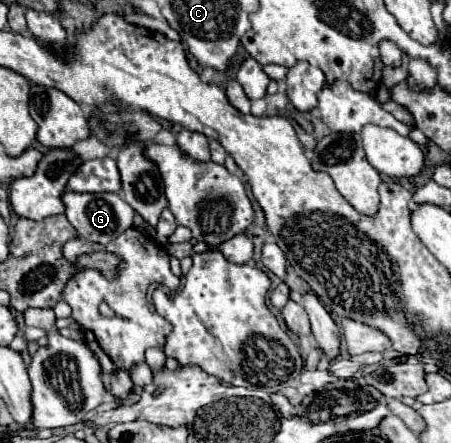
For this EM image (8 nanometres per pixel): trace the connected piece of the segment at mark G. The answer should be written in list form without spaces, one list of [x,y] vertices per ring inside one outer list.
[[[66,192],[62,196],[62,202],[66,206],[66,218],[76,228],[76,232],[98,244],[108,244],[116,240],[124,230],[132,226],[134,210],[130,204],[124,202],[124,198],[116,192],[100,192],[100,194],[78,194],[78,192]]]

